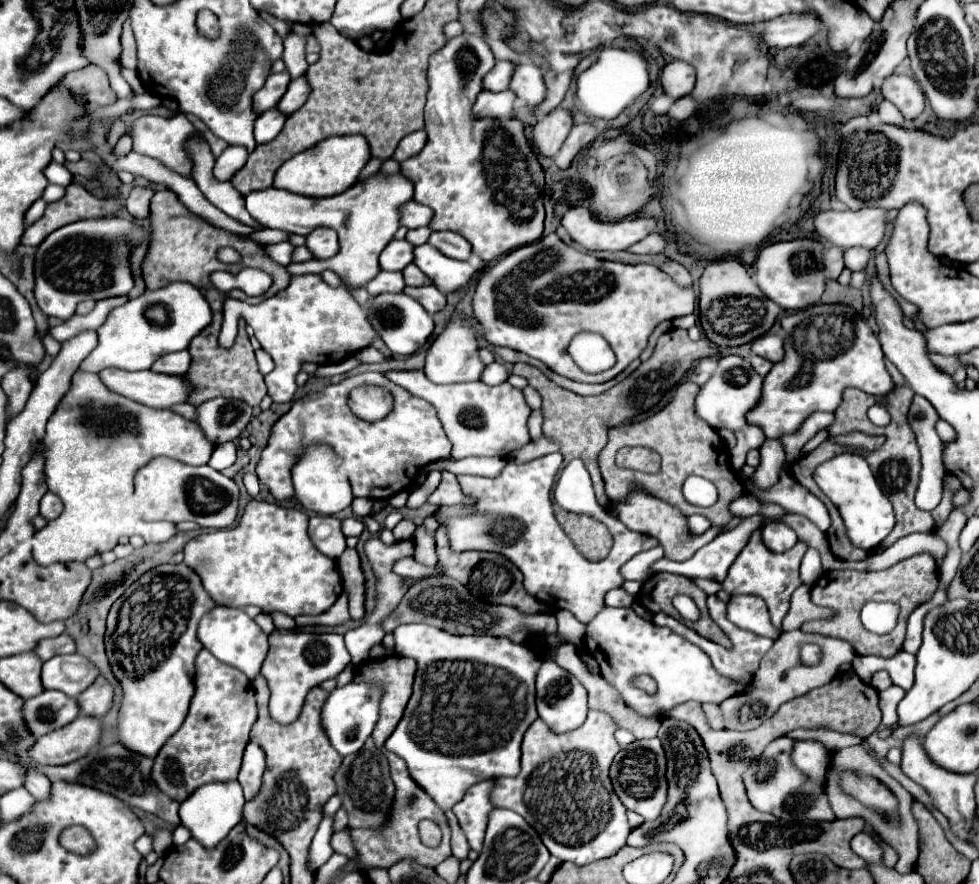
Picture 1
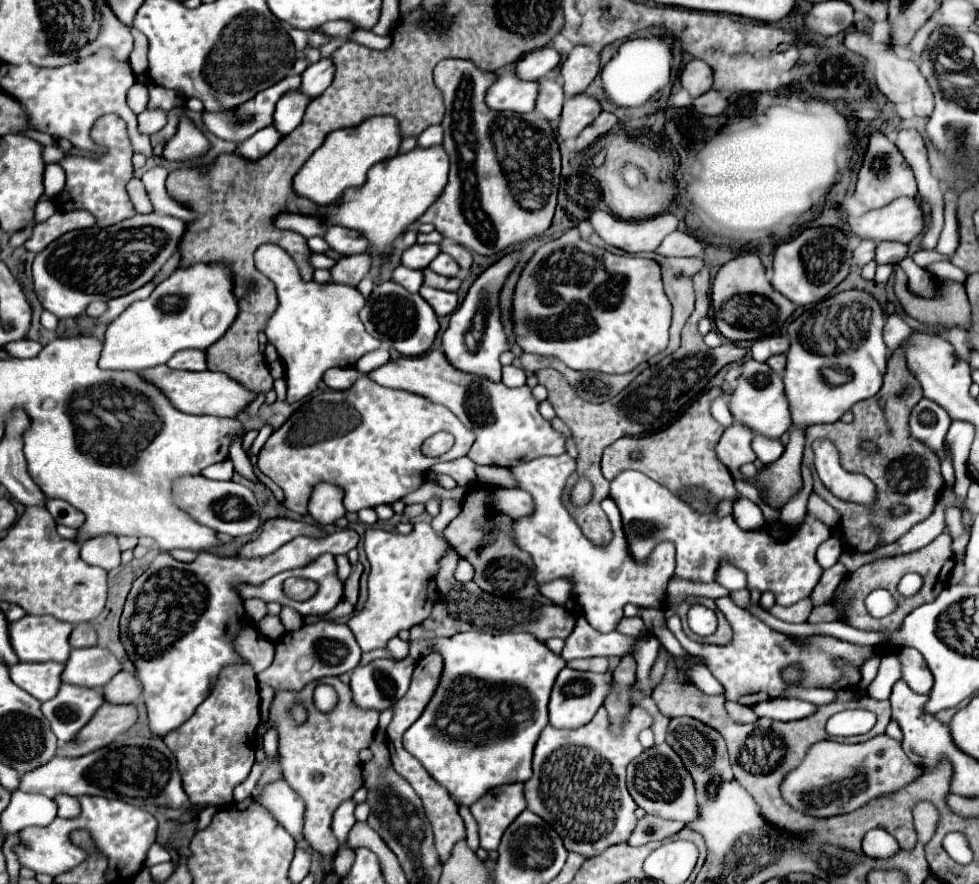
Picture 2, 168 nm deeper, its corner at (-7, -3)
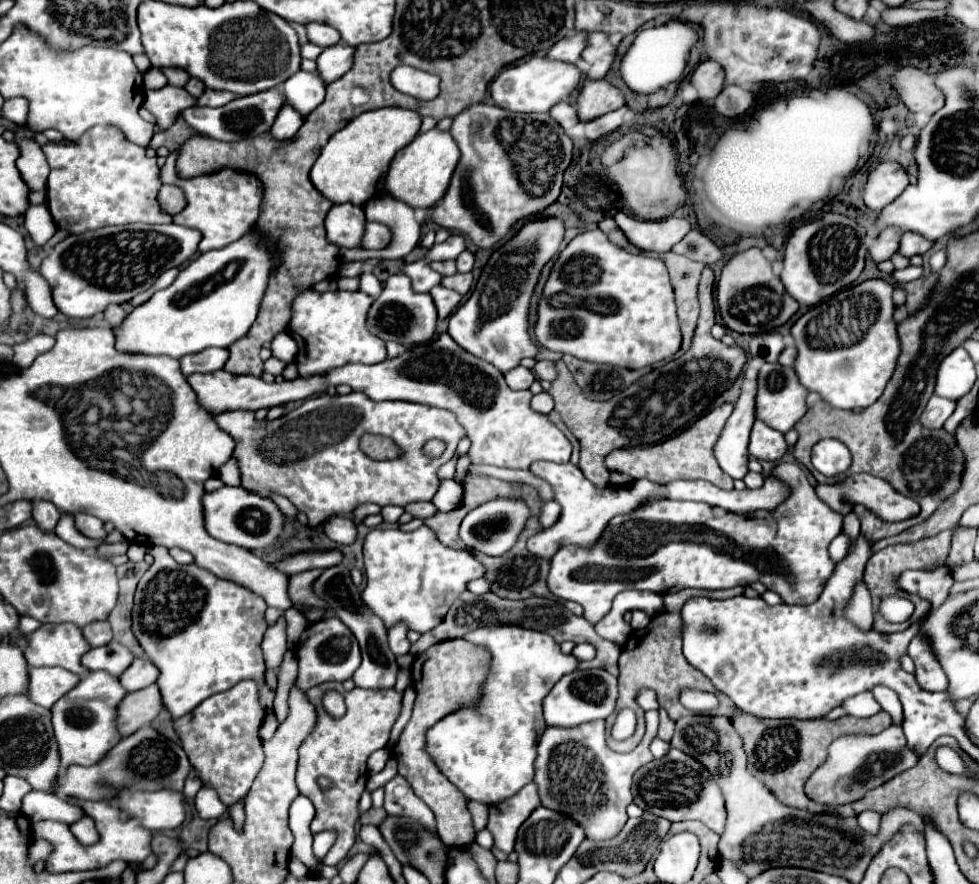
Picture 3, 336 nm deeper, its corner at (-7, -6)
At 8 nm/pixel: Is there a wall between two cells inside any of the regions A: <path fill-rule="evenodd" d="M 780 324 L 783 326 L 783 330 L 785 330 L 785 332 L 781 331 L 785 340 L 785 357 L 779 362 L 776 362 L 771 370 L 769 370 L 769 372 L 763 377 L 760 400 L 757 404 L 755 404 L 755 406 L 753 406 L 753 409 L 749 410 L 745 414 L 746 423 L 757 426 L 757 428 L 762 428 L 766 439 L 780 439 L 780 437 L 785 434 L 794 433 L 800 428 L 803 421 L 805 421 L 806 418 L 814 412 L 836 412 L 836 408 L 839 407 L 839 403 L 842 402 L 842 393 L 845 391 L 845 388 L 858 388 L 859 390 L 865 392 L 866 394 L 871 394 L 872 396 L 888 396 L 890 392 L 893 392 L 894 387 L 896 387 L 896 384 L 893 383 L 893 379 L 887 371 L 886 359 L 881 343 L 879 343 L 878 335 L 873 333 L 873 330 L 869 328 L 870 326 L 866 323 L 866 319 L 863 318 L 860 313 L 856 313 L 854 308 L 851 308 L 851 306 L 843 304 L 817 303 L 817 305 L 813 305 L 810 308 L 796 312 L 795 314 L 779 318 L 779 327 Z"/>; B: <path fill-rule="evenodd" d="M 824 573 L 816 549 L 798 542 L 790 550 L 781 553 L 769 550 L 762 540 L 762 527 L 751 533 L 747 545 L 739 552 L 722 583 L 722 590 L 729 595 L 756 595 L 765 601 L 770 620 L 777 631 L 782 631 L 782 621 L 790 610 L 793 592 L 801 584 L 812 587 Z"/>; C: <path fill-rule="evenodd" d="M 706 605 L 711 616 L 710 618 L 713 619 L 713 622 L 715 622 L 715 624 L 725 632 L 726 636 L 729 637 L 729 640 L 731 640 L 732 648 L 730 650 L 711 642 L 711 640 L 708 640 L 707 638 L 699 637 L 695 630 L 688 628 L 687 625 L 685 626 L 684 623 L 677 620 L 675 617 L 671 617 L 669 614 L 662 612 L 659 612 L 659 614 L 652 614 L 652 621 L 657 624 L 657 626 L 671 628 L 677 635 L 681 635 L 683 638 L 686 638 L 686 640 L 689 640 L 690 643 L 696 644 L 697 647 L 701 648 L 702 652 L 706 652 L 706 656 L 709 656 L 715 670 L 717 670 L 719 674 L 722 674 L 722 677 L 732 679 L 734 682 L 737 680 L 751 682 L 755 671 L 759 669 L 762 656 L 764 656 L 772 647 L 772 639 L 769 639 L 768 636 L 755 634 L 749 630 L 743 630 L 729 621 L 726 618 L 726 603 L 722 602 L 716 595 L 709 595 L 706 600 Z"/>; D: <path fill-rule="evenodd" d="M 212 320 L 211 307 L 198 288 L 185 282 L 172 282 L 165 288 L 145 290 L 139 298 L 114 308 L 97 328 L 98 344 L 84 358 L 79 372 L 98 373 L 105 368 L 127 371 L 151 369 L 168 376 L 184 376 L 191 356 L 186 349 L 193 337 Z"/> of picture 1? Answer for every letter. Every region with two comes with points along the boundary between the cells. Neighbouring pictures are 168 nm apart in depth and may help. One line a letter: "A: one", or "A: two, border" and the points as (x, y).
A: one
B: two, border (808, 548), (799, 564), (801, 583)
C: one
D: two, border (185, 349), (171, 351), (162, 355), (151, 365), (151, 368)

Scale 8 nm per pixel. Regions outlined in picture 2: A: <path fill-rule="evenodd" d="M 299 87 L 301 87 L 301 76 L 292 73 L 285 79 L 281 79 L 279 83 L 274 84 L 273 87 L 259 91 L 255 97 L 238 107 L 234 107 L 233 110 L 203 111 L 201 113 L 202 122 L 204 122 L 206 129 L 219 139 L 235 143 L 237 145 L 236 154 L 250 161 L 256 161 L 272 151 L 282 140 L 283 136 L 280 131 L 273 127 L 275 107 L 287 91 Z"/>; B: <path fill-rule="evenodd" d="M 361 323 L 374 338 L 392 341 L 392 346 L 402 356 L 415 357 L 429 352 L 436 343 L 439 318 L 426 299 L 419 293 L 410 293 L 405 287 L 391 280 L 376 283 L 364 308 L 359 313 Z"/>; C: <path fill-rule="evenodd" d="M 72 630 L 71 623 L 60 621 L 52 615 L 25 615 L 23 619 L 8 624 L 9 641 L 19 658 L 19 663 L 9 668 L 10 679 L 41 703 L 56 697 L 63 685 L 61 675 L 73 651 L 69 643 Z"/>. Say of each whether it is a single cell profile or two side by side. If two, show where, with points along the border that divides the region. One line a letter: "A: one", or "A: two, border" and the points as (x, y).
A: two, border (272, 125), (269, 124), (254, 132), (237, 146)
B: one
C: two, border (19, 662), (56, 660), (64, 664)

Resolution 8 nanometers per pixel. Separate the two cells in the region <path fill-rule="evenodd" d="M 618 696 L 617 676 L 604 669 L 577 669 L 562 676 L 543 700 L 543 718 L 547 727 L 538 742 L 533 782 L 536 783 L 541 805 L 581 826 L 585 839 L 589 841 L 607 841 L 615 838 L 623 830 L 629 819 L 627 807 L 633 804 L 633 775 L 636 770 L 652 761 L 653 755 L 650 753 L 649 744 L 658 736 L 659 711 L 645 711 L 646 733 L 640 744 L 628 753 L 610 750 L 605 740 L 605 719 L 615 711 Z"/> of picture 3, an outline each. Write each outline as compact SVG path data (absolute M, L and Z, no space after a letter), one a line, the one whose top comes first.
M604 669L573 670L562 676L543 700L543 718L547 727L571 728L594 720L605 720L616 707L619 692L617 676Z
M645 711L645 731L640 744L628 753L617 753L607 747L605 738L605 720L594 720L571 728L546 727L537 747L534 761L534 778L541 805L548 810L564 815L569 821L581 826L585 839L589 841L607 841L615 838L629 819L627 807L633 804L631 784L634 773L652 761L649 744L659 731L659 711Z

